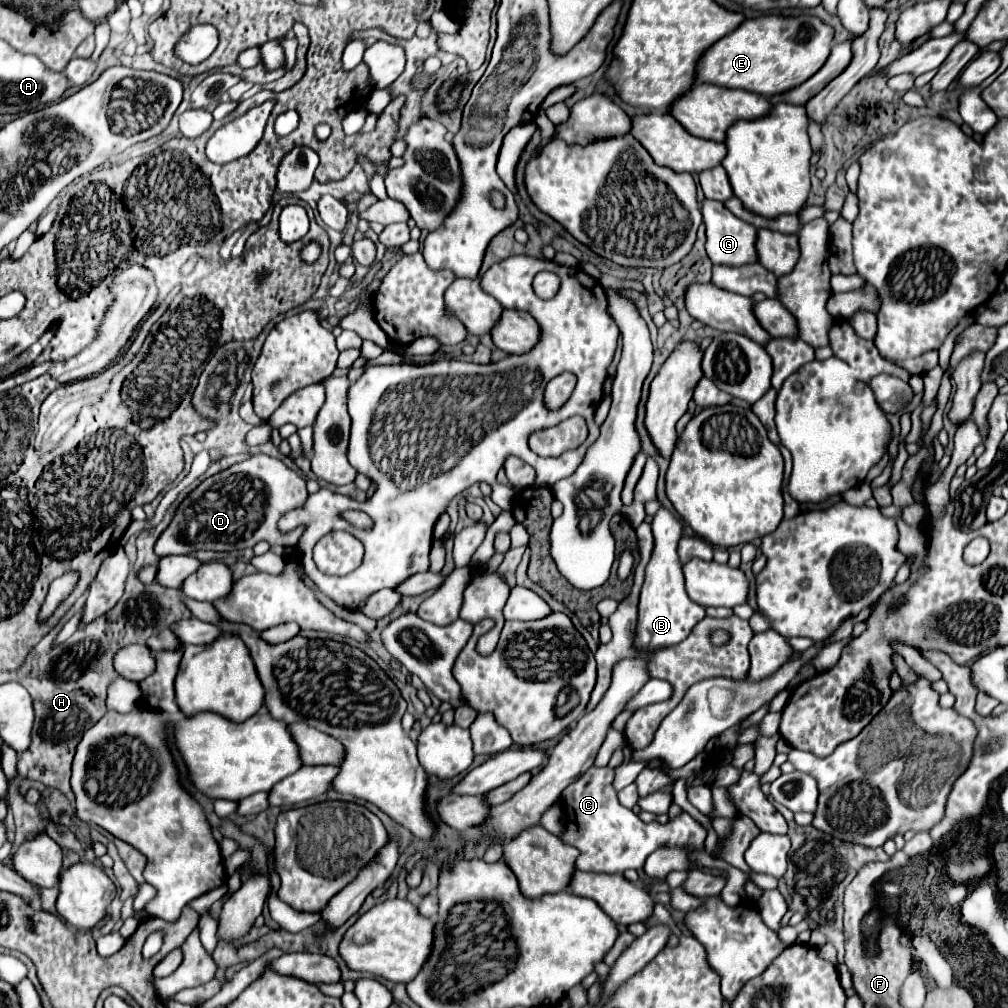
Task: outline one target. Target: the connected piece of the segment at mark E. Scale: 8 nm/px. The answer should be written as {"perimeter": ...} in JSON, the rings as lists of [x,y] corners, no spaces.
{"perimeter":[[[762,15],[746,19],[736,31],[722,37],[716,47],[702,55],[696,81],[744,89],[764,97],[786,93],[808,81],[826,63],[834,41],[834,29],[816,15]]]}

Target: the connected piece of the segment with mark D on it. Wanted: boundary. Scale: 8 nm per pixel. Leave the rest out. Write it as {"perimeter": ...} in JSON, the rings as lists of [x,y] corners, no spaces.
{"perimeter":[[[254,455],[230,469],[202,481],[178,507],[170,527],[156,543],[158,555],[190,555],[198,549],[234,551],[252,549],[258,541],[268,541],[276,547],[296,547],[306,527],[282,535],[276,527],[278,519],[292,509],[304,507],[308,499],[306,481],[280,459]]]}

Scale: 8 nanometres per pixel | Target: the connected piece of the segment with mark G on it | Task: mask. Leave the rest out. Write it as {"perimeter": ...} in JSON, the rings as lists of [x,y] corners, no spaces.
{"perimeter":[[[704,199],[702,215],[704,215],[704,225],[706,225],[706,237],[708,237],[706,253],[714,265],[740,267],[740,265],[752,265],[758,261],[758,253],[756,253],[758,229],[754,225],[738,219],[722,203],[716,203],[710,199]]]}

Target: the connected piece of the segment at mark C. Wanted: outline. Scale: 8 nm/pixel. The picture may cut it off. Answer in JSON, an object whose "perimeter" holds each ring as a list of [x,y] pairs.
{"perimeter":[[[590,767],[586,775],[582,775],[576,783],[568,785],[562,793],[562,807],[564,807],[564,815],[566,815],[566,829],[560,835],[560,839],[564,843],[570,843],[572,847],[576,847],[580,851],[578,861],[576,861],[576,869],[580,871],[596,871],[596,873],[624,873],[626,869],[636,869],[640,871],[646,857],[650,853],[654,853],[660,847],[680,847],[680,849],[688,849],[690,851],[690,869],[692,867],[704,867],[704,869],[716,869],[714,859],[706,853],[704,849],[704,839],[706,839],[706,829],[692,819],[688,813],[682,813],[678,819],[668,821],[666,825],[662,823],[644,823],[632,809],[626,809],[624,805],[620,805],[616,791],[612,787],[612,779],[614,779],[614,769],[610,767]]]}

